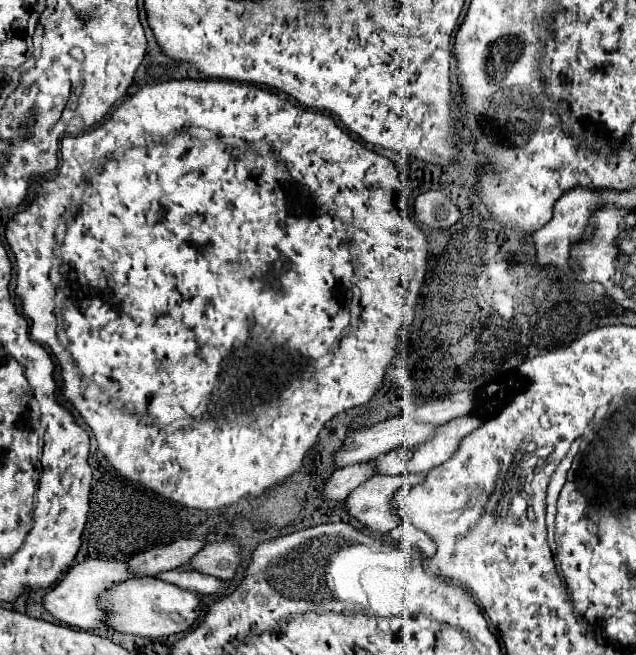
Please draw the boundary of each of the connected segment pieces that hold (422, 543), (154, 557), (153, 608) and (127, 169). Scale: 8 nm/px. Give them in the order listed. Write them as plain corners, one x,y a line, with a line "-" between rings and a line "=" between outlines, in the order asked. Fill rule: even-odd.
412,528
410,530
410,542
420,548
426,556
434,556
434,550
436,550
436,542
432,536
428,536
426,532
418,530
418,528
=
182,538
182,540
176,540
172,544
166,544
166,546
156,546
152,550
146,550
146,552
140,552
136,554
134,558
128,560
130,568
144,576
154,576
158,572
164,572
164,570
176,570
176,568
182,568
182,566
188,566
190,560
206,546
206,540
200,540
200,538
=
136,578
126,580
126,584
114,586
102,598
102,606
106,606
106,610
110,612
108,626
112,626
114,630
144,638
160,638
174,636
192,628
202,610
202,594
194,590
182,590
156,578
=
192,78
170,80
140,88
124,104
112,110
98,128
92,128
78,136
66,136
61,141
60,156
62,162
57,175
52,180
42,180
40,190
28,204
28,208
16,212
6,224
6,240
18,260
14,294
22,300
22,312
26,312
26,316
32,320
32,338
50,346
62,368
62,396
70,400
74,410
92,428
100,452
110,462
110,466
118,470
120,476
168,500
180,502
196,510
218,510
240,502
242,498
258,498
270,488
286,482
304,466
306,454
316,446
318,434
328,420
346,410
366,404
378,392
378,388
382,388
386,370
400,352
400,332
404,324
404,344
410,344
416,304
420,300
420,288
428,270
430,246
426,234
408,214
408,210
404,212
404,216
400,214
400,210
396,210
398,194
404,190
406,184
400,178
394,162
364,148
360,142
354,144
354,140
342,128
338,128
330,116
296,106
288,98
256,84
-
240,140
246,146
244,150
239,148
-
290,182
310,186
310,195
314,196
311,201
316,202
314,205
317,208
294,208
294,204
288,204
288,187
291,186
292,189
293,186
288,185
-
54,192
70,192
70,206
60,214
58,224
54,224
54,212
50,212
50,204
46,204
46,200
50,200
-
64,238
66,262
78,262
78,276
90,276
90,292
82,292
84,298
76,298
68,285
71,268
60,258
60,244
64,242
-
69,340
68,352
72,354
80,372
74,372
74,364
70,364
70,354
66,352
66,346
62,346
67,345
-
100,390
114,402
106,400
-
144,414
148,414
154,422
148,420
148,416

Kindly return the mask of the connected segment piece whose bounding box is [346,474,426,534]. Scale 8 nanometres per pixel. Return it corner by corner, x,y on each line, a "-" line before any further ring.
376,474
366,484
358,486
346,500
350,514
366,524
372,532
388,534
398,524
402,524
400,516
394,516
394,496
400,488
412,488
424,480
426,474
398,474
398,476
382,476

